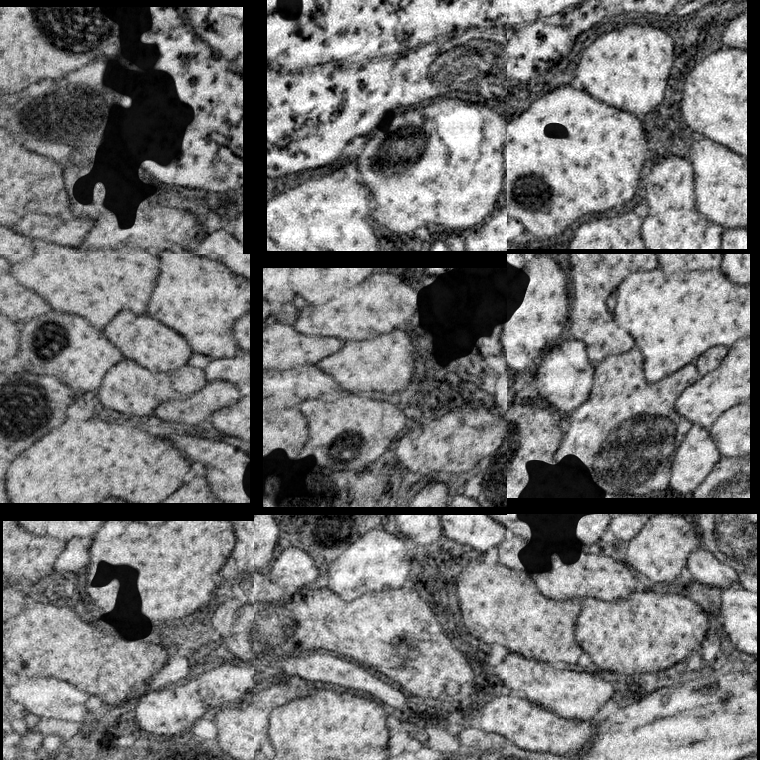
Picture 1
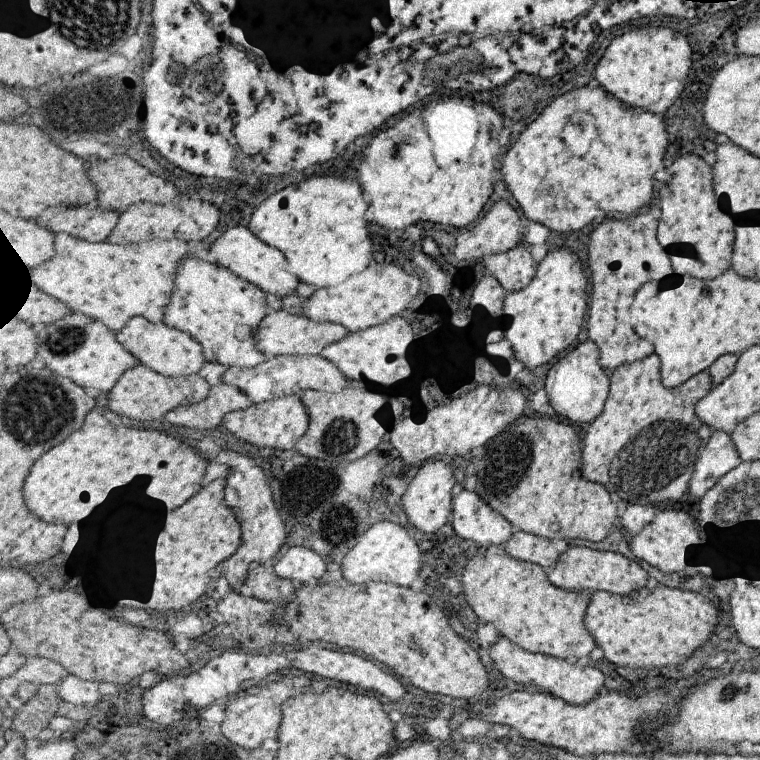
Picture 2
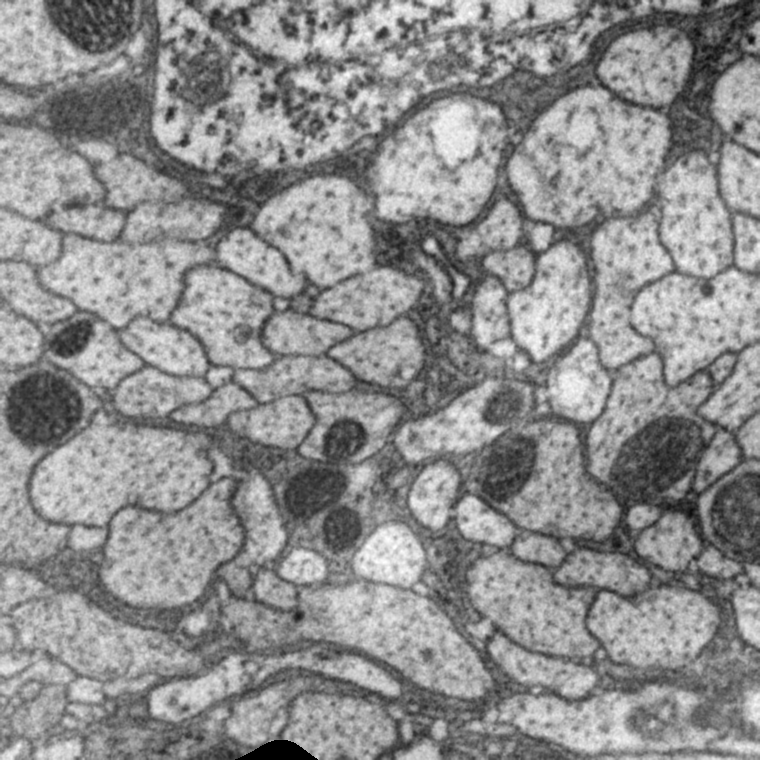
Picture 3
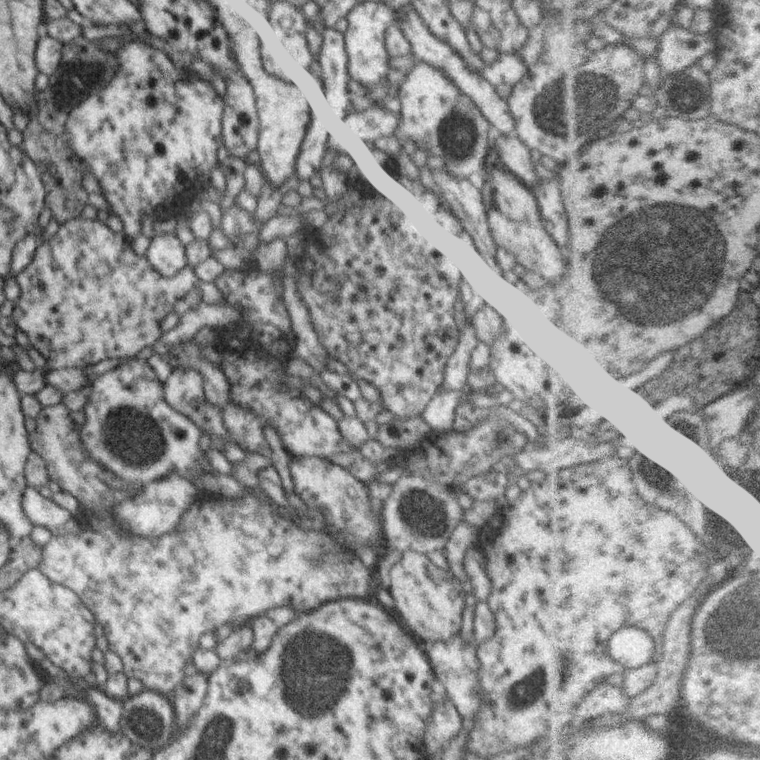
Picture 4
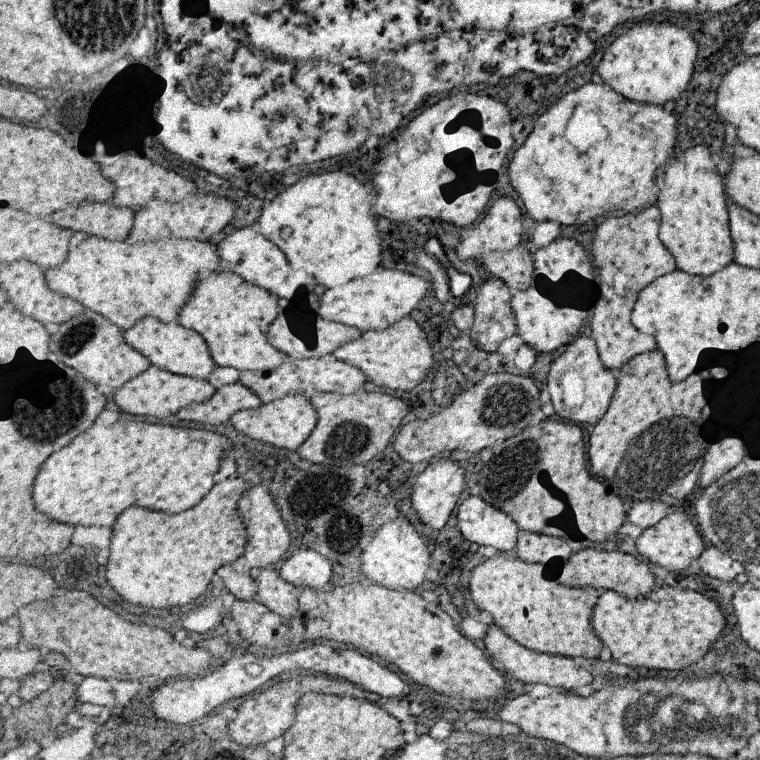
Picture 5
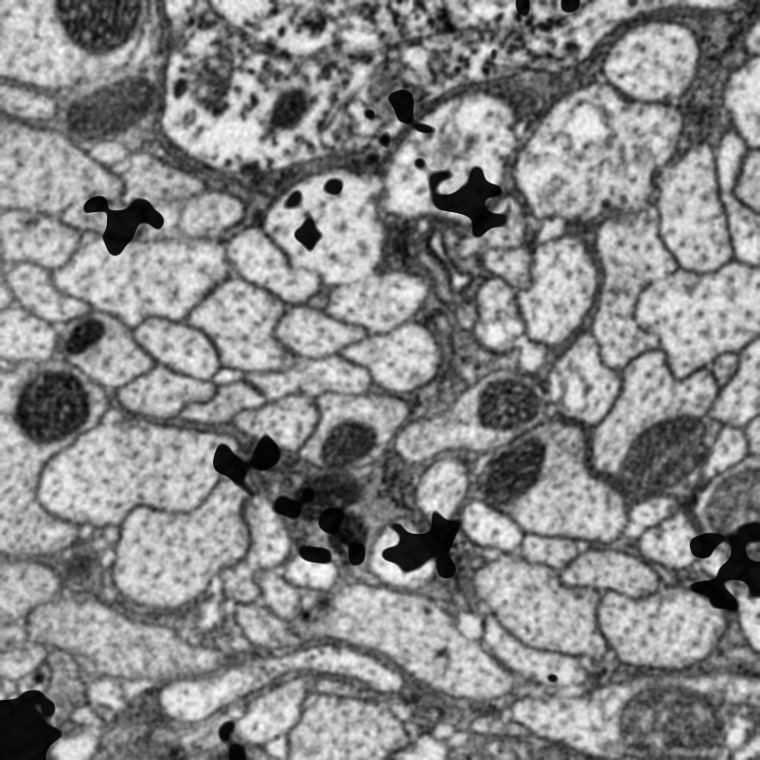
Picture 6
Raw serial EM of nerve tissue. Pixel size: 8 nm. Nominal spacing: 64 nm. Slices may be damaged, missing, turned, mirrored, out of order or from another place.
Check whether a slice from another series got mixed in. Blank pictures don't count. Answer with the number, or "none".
4

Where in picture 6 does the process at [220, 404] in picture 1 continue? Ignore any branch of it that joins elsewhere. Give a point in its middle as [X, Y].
[232, 399]

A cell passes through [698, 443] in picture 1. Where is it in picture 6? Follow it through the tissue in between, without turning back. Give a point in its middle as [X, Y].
[731, 447]

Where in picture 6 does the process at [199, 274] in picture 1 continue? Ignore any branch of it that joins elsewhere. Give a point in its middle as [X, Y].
[241, 319]

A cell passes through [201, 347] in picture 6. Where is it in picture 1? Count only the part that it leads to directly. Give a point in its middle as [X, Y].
[144, 340]

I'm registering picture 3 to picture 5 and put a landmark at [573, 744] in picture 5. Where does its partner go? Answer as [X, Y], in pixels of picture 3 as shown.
[573, 744]

